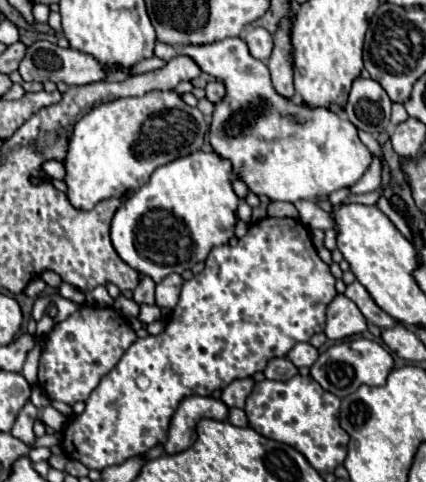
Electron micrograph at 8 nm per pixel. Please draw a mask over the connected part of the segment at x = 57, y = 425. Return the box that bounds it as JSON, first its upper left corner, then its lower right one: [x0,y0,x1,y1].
[40,407,66,431]

